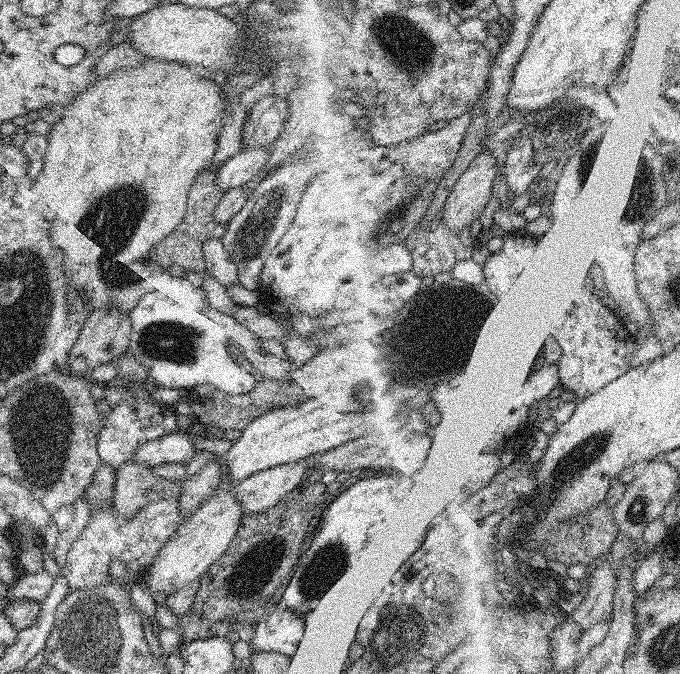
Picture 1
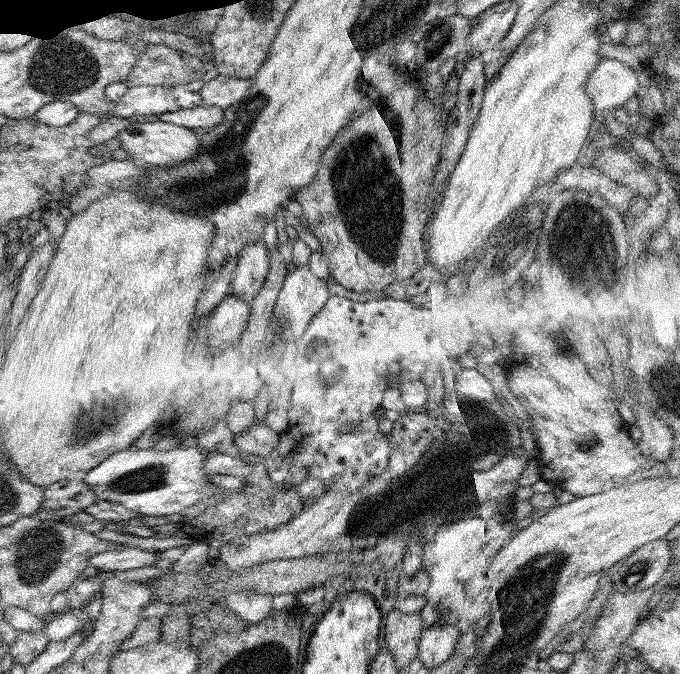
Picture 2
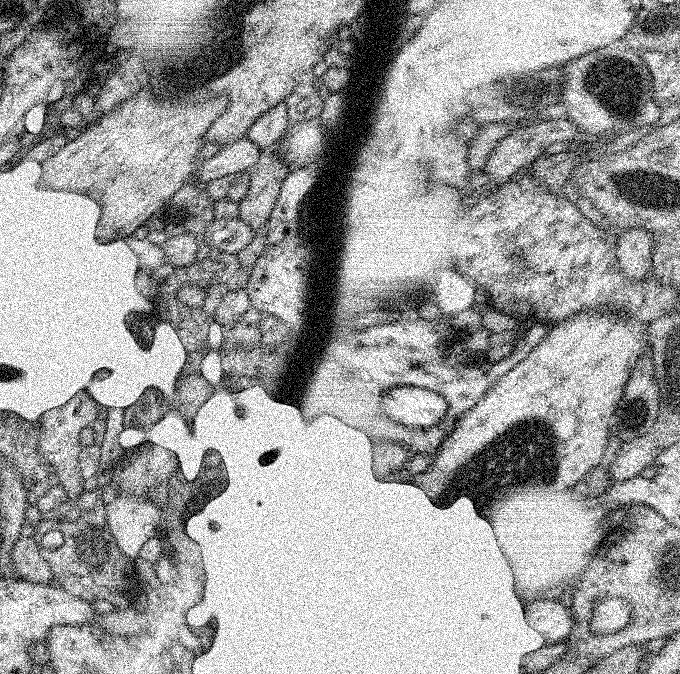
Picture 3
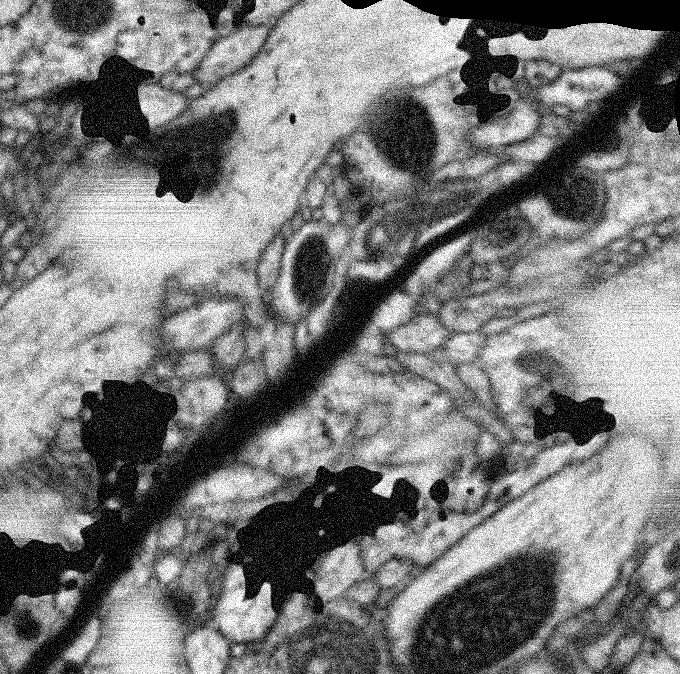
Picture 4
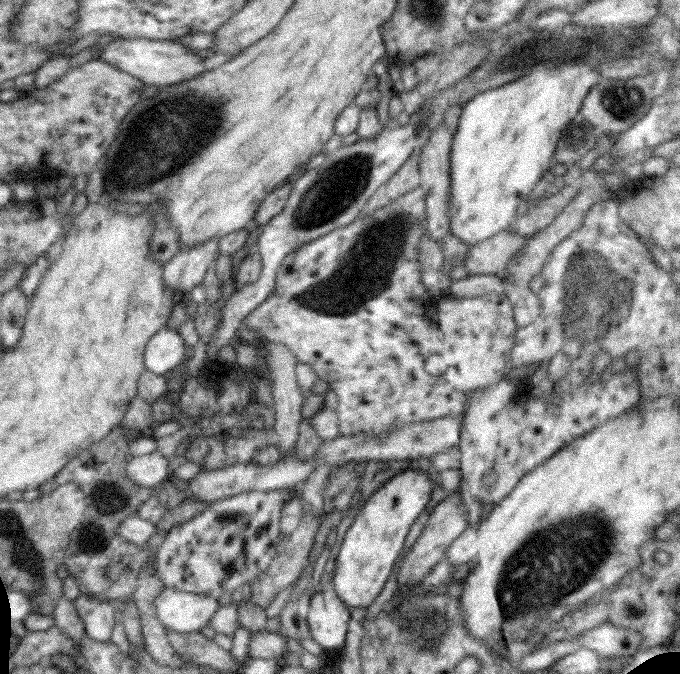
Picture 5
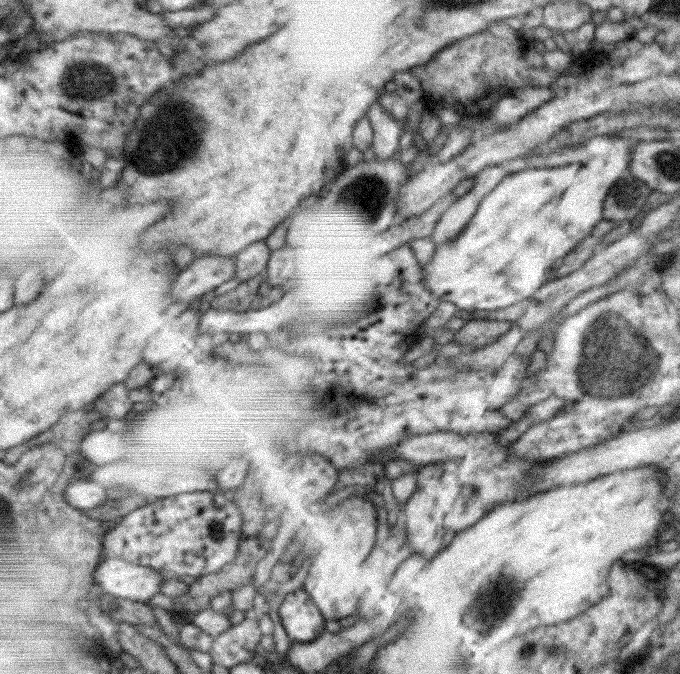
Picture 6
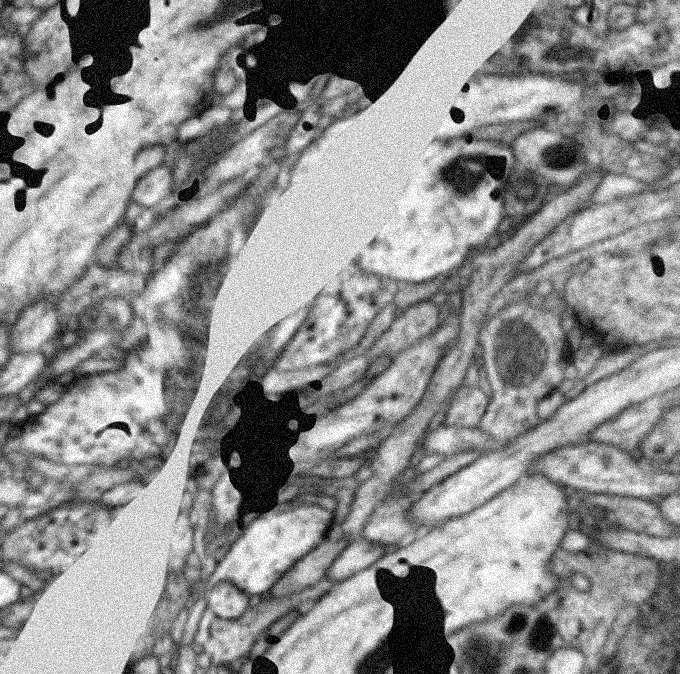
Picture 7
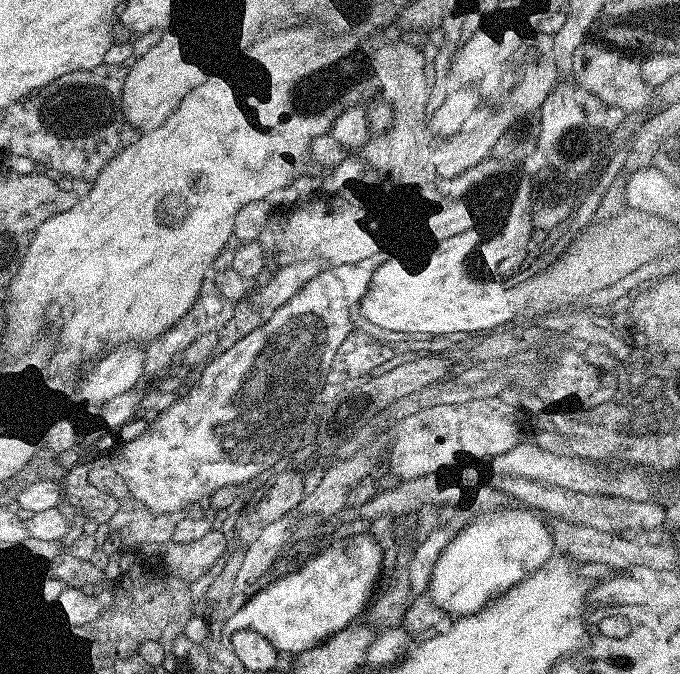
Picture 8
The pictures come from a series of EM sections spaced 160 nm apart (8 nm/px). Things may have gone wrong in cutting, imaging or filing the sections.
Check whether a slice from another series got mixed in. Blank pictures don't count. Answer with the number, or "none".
none

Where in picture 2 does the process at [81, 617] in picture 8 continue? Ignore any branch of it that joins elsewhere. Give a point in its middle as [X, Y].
[144, 672]

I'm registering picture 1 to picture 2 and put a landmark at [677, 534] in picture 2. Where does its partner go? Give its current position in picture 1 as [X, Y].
[679, 449]

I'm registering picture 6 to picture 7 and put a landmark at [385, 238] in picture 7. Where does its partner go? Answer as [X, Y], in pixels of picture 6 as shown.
[438, 273]

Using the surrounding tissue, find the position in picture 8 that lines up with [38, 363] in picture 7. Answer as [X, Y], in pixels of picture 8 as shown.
[135, 391]

